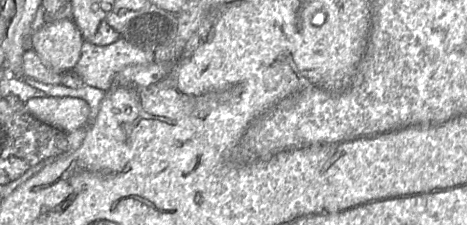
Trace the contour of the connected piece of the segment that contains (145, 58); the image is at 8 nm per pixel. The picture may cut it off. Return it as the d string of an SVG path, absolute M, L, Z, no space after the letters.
M105 20L101 21L97 32L89 40L83 42L77 71L85 83L91 87L108 91L114 78L127 66L139 65L148 66L154 63L153 49L141 49L124 39L119 39L119 34L110 27Z

